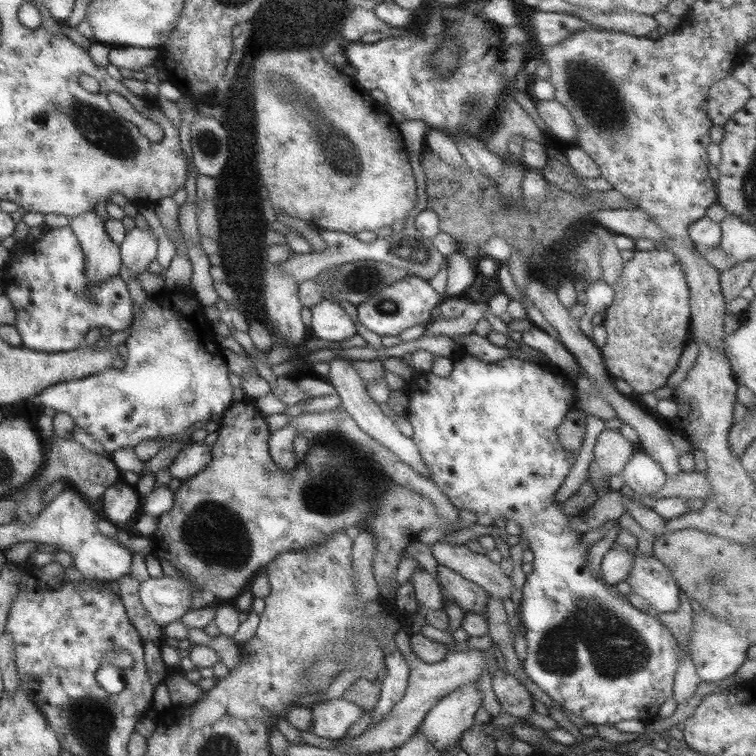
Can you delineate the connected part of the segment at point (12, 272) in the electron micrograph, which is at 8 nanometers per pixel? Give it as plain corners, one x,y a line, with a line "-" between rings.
67,225
48,228
40,239
25,242
24,252
17,256
12,251
12,259
2,268
5,271
2,280
2,292
12,302
16,313
15,327
23,340
23,347
36,352
58,353
76,350
83,346
84,335
94,327
106,326
112,331
124,330
131,326
135,317
135,305
132,303
127,283
119,275
110,277
102,283
90,285
86,281
86,258
76,235

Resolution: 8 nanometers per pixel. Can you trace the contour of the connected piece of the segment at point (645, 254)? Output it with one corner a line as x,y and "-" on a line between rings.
667,250
635,251
634,257
624,263
614,301
604,313
602,324
607,330
607,341
601,352
608,373
628,382
633,392
640,395
664,387
668,377
675,372
686,345
692,340
690,288
678,258

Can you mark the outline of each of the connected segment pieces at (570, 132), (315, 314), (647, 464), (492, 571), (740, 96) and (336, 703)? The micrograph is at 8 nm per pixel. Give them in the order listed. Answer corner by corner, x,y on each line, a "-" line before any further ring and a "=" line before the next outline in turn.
556,99
541,100
537,110
539,116
550,128
549,132
553,141
576,142
578,127
567,106
560,104
=
324,299
312,307
311,312
311,332
318,339
338,342
357,334
350,315
338,303
=
641,449
633,452
628,464
624,467
623,473
624,477
622,478
625,484
630,486
641,499
647,495
657,495
657,492
666,484
668,479
660,464
=
436,541
430,546
438,564
459,572
481,586
491,597
502,600
512,598
512,578
505,573
501,564
490,560
486,553
476,553
466,544
452,545
446,541
=
732,75
712,84
707,99
707,115
714,125
724,126
751,97
745,84
=
344,697
323,700
312,706
310,732
331,740
340,740
347,731
366,715
366,710
345,700

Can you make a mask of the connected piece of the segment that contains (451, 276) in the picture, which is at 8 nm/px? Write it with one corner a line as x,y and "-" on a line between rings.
459,250
447,257
449,264
446,297
461,297
472,286
479,270
477,262
480,258
468,259

